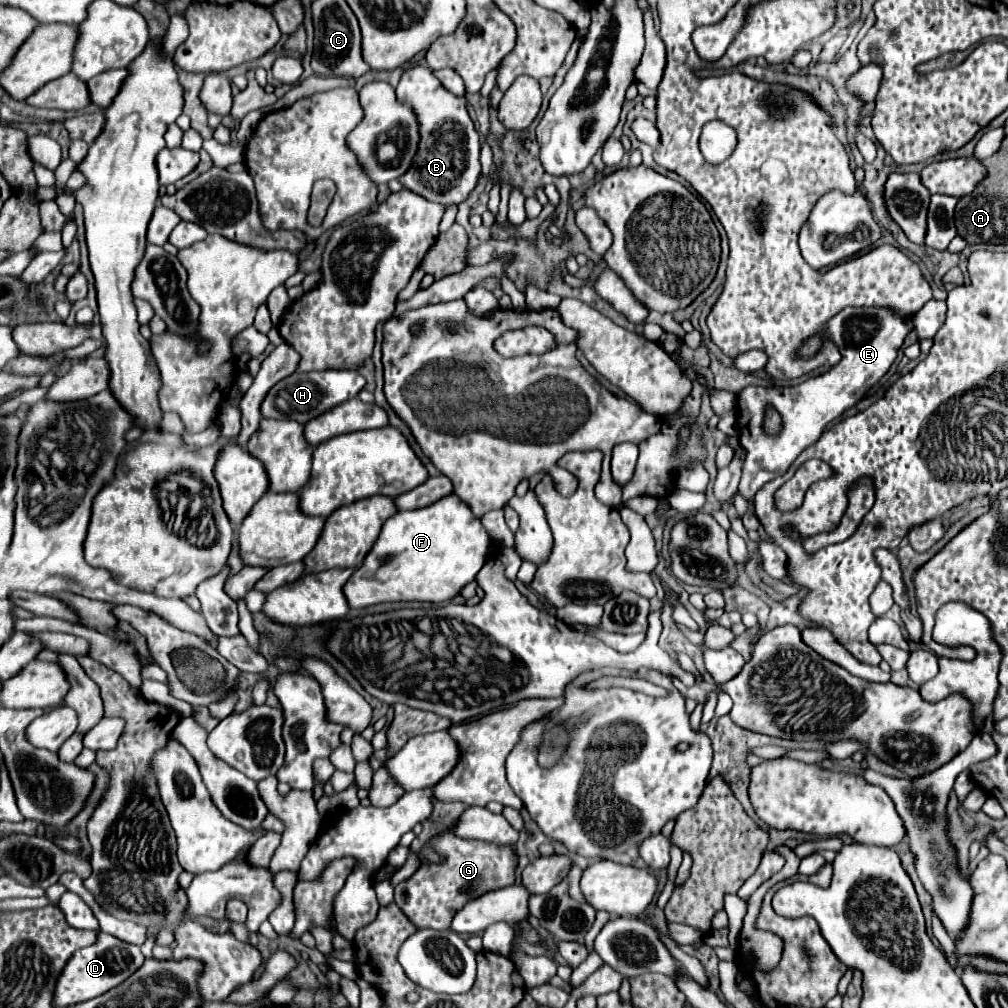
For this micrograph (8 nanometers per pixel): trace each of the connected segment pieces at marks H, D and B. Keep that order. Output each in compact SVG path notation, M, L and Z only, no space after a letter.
M337 369L309 371L309 373L295 371L293 375L279 381L267 393L267 397L263 401L263 407L261 407L261 413L263 413L263 417L293 419L297 423L307 423L309 419L341 405L343 401L349 401L349 399L357 397L363 387L365 387L365 379L357 371L337 371Z
M99 933L97 941L93 945L79 949L67 961L65 969L61 971L61 975L57 977L57 983L55 983L53 1005L55 1007L67 1007L67 1005L89 1001L91 997L95 999L101 993L107 993L111 987L117 987L121 981L125 981L141 965L143 965L143 955L141 955L137 945L123 943L109 933Z
M415 65L401 75L401 81L395 89L397 97L409 103L417 111L417 119L421 119L421 147L415 155L413 167L399 181L405 189L423 195L425 199L449 205L461 203L473 191L477 177L481 173L481 141L467 113L465 97L449 93L437 81L439 79L433 75L429 67Z

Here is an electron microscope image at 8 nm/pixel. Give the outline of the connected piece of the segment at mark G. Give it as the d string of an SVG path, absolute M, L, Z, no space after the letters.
M451 825L447 831L437 833L429 839L435 853L441 855L441 863L421 863L421 867L403 883L395 887L395 903L409 917L409 921L423 929L449 929L455 913L465 907L465 903L515 883L517 853L509 845L495 845L489 841L461 839Z

